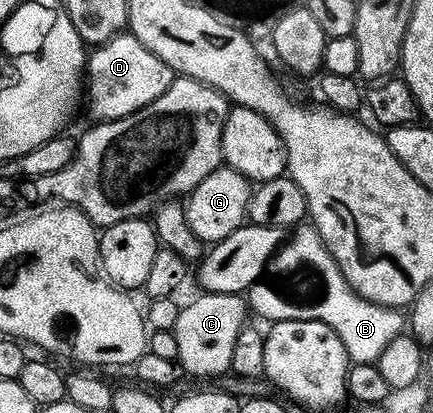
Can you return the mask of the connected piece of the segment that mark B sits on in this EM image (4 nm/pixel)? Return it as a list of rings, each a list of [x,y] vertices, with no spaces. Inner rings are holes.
[[[312,226],[298,227],[282,243],[277,253],[269,259],[267,272],[289,272],[289,268],[297,268],[297,264],[309,264],[309,268],[317,268],[317,276],[321,276],[321,300],[309,300],[309,304],[289,304],[289,300],[281,300],[281,292],[269,292],[269,283],[258,282],[249,289],[247,304],[252,311],[254,308],[265,319],[265,322],[278,320],[323,322],[331,326],[335,334],[339,334],[350,361],[358,364],[376,362],[379,354],[383,354],[384,348],[387,347],[387,342],[391,342],[391,338],[402,335],[407,324],[406,317],[396,308],[384,308],[359,298],[359,294],[351,290],[339,266],[333,261],[333,256],[321,239],[321,233]]]

